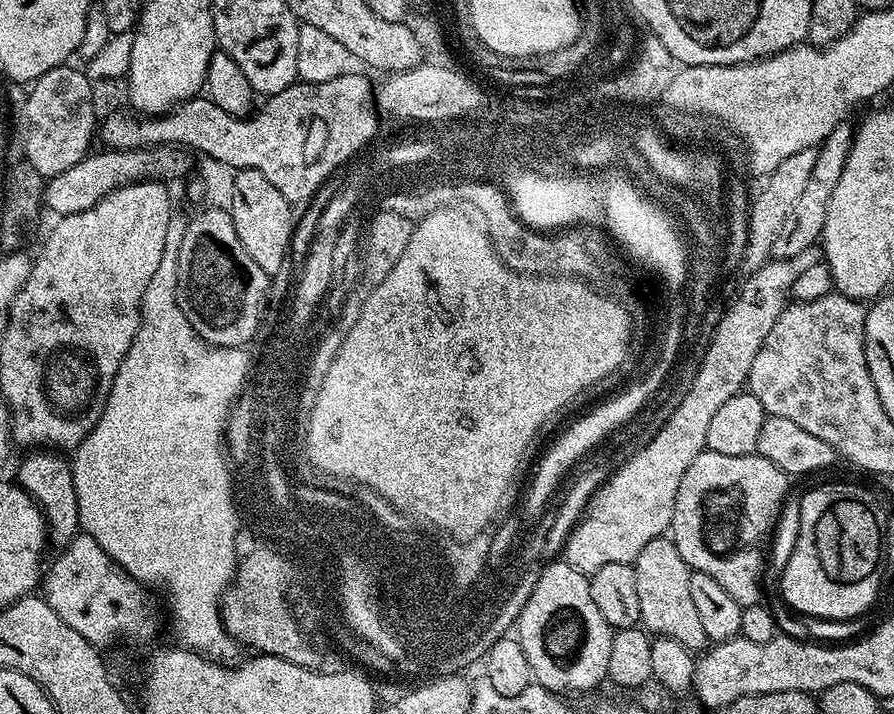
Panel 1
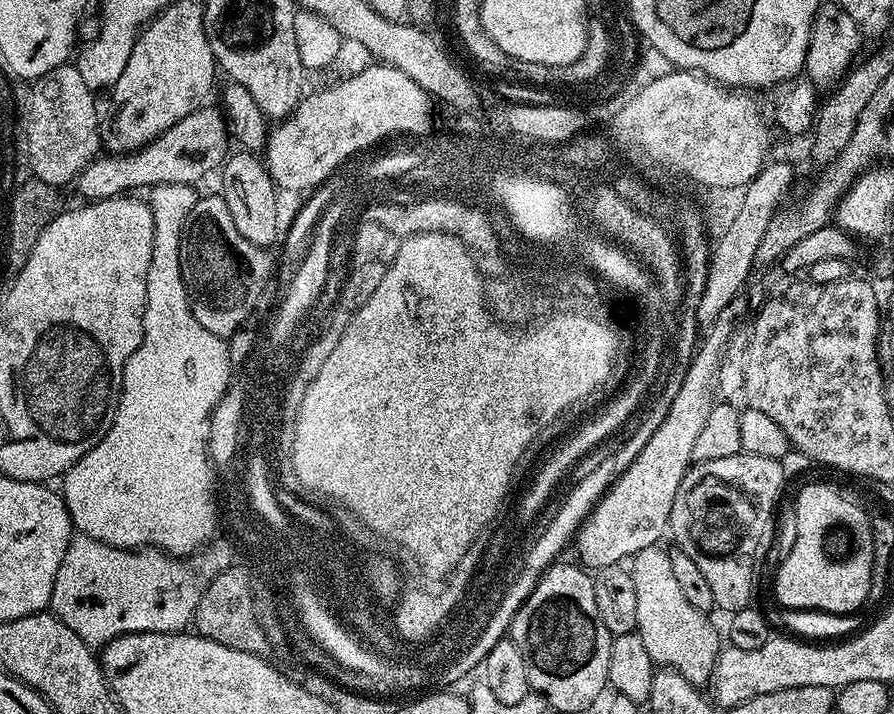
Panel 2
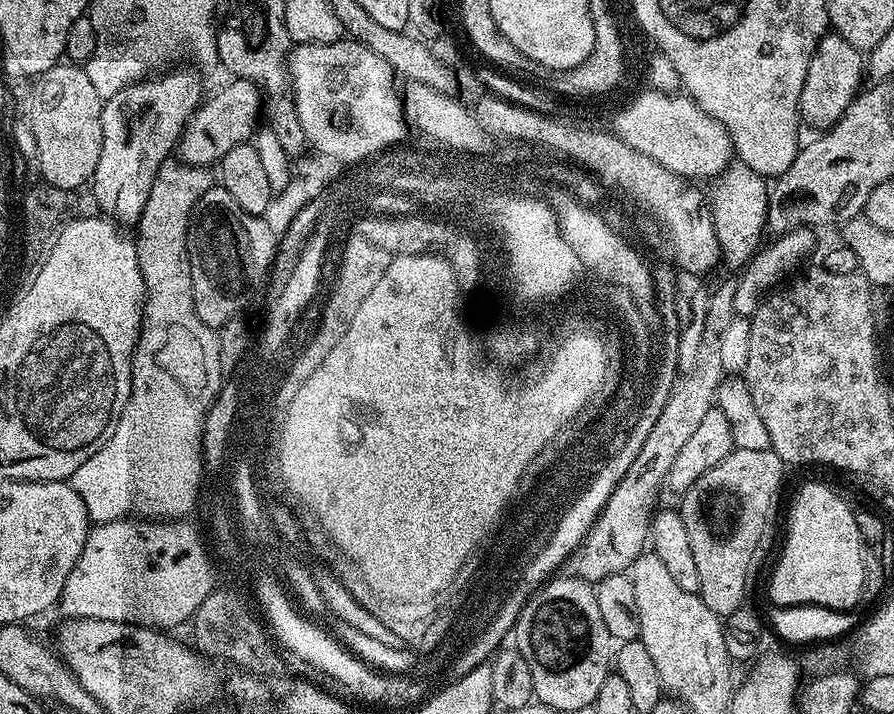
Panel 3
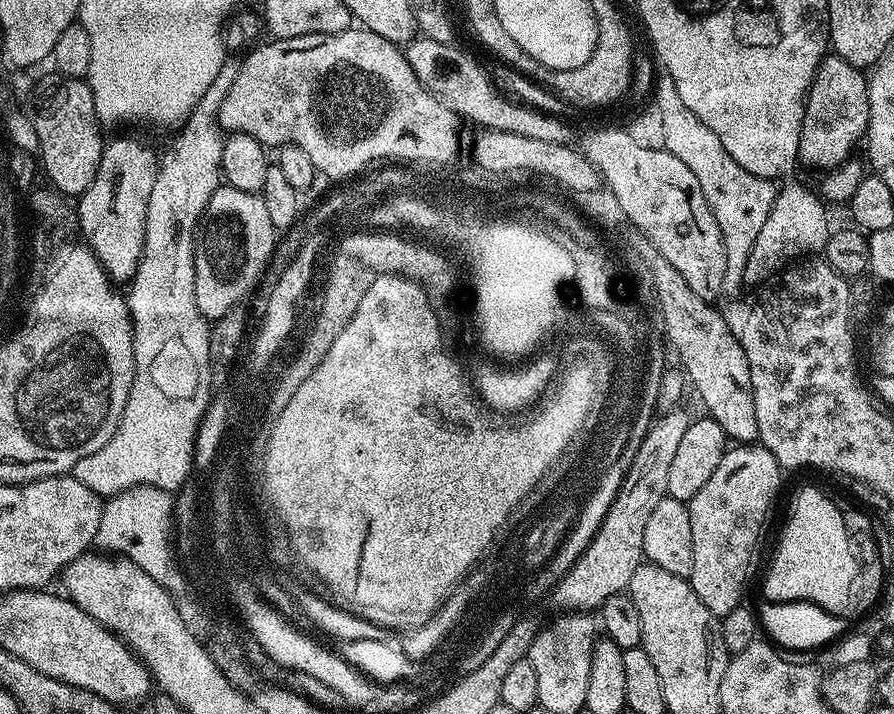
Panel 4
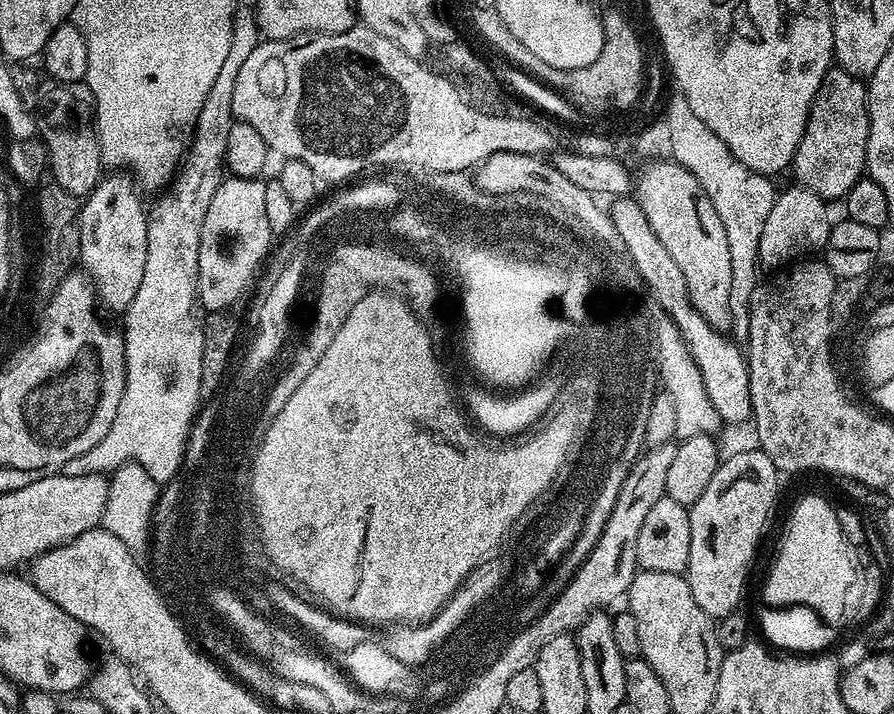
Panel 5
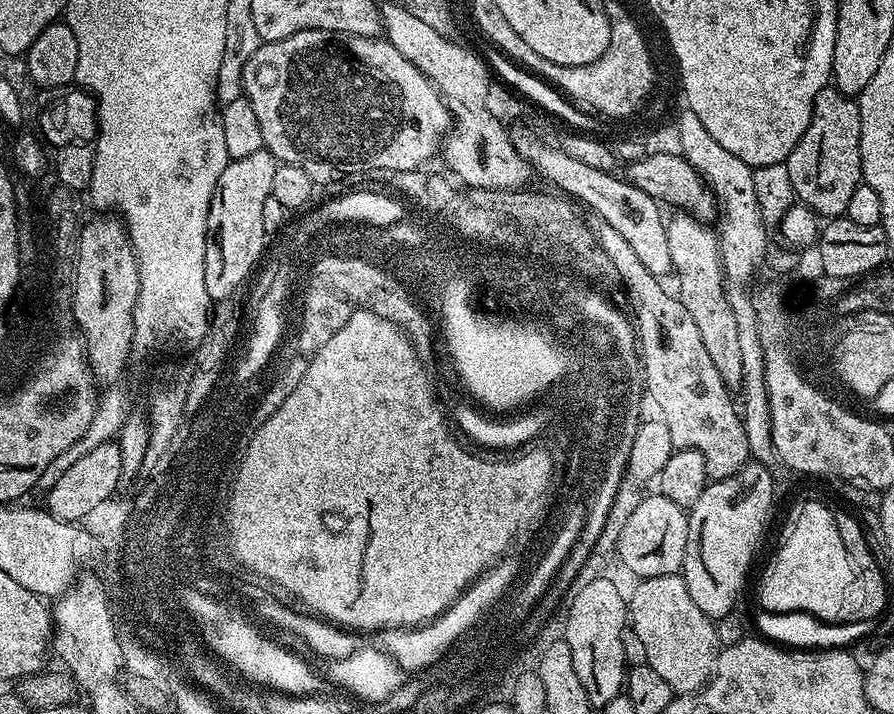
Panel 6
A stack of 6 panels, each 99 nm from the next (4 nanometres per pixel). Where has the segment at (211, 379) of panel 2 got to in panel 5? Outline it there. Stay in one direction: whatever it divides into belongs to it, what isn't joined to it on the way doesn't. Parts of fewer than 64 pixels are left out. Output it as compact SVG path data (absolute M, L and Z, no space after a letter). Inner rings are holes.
M237 7L232 20L230 50L214 78L214 86L210 86L210 94L206 94L206 102L202 102L192 142L172 183L147 209L146 270L134 302L130 302L122 316L126 382L122 402L118 402L118 414L114 414L114 426L110 426L98 446L86 450L86 454L78 454L78 458L70 458L63 475L111 474L125 462L142 465L146 474L157 482L168 482L180 471L189 432L202 404L204 330L198 316L196 320L192 313L198 308L196 275L200 231L210 198L214 198L214 190L218 190L226 176L224 151L234 122L234 81L238 79L238 70L242 70L242 62L261 43L255 11L251 7Z

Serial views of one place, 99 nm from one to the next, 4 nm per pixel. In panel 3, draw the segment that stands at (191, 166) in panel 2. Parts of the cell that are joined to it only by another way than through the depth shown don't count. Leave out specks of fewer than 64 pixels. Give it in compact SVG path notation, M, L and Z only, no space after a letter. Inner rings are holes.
M229 79L225 88L220 88L212 97L205 99L196 113L188 119L188 125L180 136L178 156L183 163L193 166L216 166L234 146L247 144L251 141L257 127L256 115L262 112L262 93L249 80Z

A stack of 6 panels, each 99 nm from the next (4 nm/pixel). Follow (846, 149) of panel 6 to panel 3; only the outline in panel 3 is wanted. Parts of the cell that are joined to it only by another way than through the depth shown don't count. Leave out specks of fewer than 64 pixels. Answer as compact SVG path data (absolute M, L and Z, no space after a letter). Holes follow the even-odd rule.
M825 34L818 42L810 58L810 70L806 70L806 82L802 82L800 95L800 119L805 125L818 130L832 129L846 114L847 107L861 91L860 79L866 76L866 56L859 52L846 38Z

